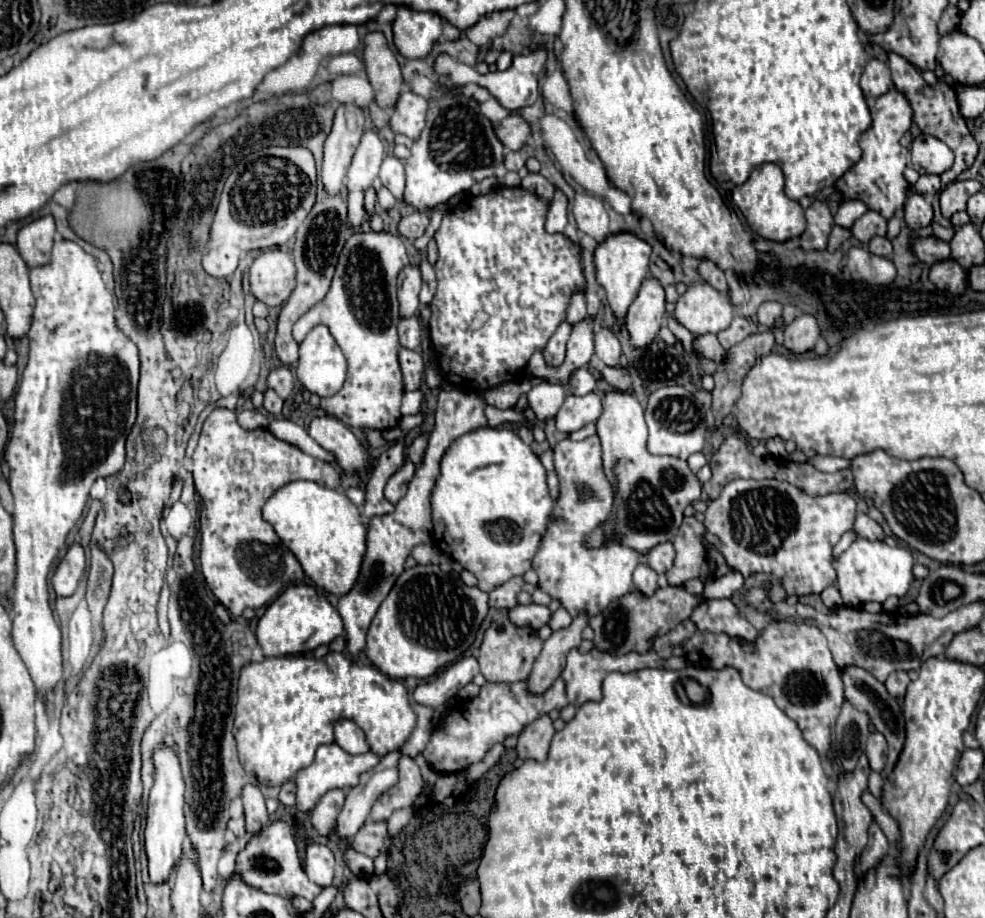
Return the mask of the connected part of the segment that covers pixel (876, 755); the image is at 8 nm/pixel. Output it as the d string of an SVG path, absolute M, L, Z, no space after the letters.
M873 732L869 736L869 742L867 742L865 752L867 752L867 758L869 758L871 770L883 772L885 760L887 760L887 742L885 742L885 736L881 732Z

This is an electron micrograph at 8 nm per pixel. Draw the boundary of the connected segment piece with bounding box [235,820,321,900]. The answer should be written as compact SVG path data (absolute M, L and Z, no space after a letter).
M275 820L263 832L251 836L251 840L245 844L245 848L239 850L239 854L237 854L235 874L239 874L243 878L243 882L251 888L259 888L267 894L279 894L289 900L295 896L305 896L307 900L313 900L321 892L305 876L305 870L303 870L299 854L297 854L293 830L283 820Z

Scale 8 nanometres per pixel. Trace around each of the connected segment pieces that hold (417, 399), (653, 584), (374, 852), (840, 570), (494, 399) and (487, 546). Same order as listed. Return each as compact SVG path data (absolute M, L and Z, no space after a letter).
M415 390L415 392L405 392L401 412L403 412L403 414L419 414L421 404L423 404L423 398L425 398L425 396L423 396L423 392L421 392L421 390Z
M639 564L633 572L633 588L645 596L651 596L657 590L657 572L647 564Z
M367 822L353 836L351 846L369 858L377 858L383 850L385 836L387 836L387 822Z
M857 538L839 558L833 562L837 572L837 590L841 592L843 604L859 608L865 602L885 602L889 596L905 596L913 580L913 556L905 548L891 548L885 542L871 542Z
M525 380L525 382L511 382L511 384L503 384L503 386L497 386L497 388L489 388L485 394L483 394L483 402L489 404L489 406L495 406L499 410L507 410L507 408L513 408L517 404L517 398L525 392L531 390L531 386L535 384L541 384L539 380Z
M489 426L475 428L475 432L459 436L441 460L439 478L431 490L433 542L443 554L473 572L479 580L479 588L491 592L499 584L505 584L513 576L523 576L531 568L531 560L539 550L547 524L551 520L561 522L561 518L553 518L553 508L555 500L549 496L547 472L533 450L513 430Z

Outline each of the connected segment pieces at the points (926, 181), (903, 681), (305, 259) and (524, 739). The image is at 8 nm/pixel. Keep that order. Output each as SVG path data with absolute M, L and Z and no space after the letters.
M921 176L915 184L913 190L923 194L923 196L933 196L941 190L941 178L939 176Z
M891 672L891 676L885 680L885 686L887 686L889 694L895 696L895 698L905 696L907 684L909 684L909 676L907 676L907 672Z
M321 186L317 192L317 202L315 202L313 210L307 214L303 224L297 228L297 238L295 238L295 246L293 246L293 258L295 258L295 268L297 268L295 288L293 288L287 304L283 304L281 312L279 312L277 334L275 334L275 352L277 352L277 358L281 360L281 364L285 364L285 366L297 362L297 358L299 358L297 342L291 336L293 324L305 312L309 312L315 304L319 304L319 300L323 300L323 296L329 292L331 276L335 272L339 252L343 250L343 244L349 234L347 202L345 200L347 200L345 190L337 196L329 196Z
M543 714L539 716L535 722L531 722L519 736L519 744L517 744L517 756L527 760L527 758L533 758L533 760L545 760L547 758L547 752L549 752L549 742L555 734L555 728L553 728L553 722L549 718L549 714Z

